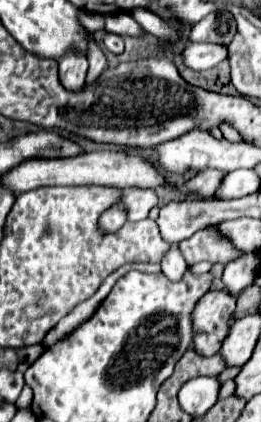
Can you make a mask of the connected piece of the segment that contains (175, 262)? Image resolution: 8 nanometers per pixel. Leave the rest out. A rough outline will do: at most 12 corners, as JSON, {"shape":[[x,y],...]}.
{"shape":[[177,245],[161,259],[161,269],[173,281],[181,279],[187,263]]}

